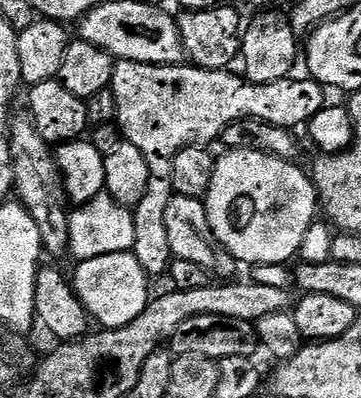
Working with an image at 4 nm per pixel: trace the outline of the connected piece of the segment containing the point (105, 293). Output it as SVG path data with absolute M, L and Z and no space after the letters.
M134 252L97 255L97 259L85 259L74 267L76 268L75 277L73 273L75 294L87 308L88 318L94 324L96 321L96 326L104 329L125 327L133 323L133 319L137 319L137 315L141 315L141 311L145 311L145 307L151 301L152 282L145 267L135 258Z

